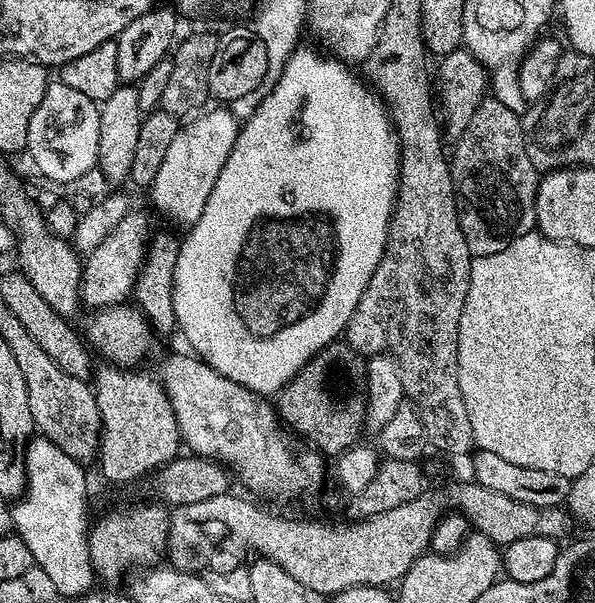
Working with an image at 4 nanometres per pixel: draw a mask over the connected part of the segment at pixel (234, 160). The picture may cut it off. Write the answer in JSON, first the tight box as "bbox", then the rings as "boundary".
{"bbox":[173,46,399,394],"boundary":[[[299,46],[288,58],[280,80],[273,86],[271,93],[264,98],[256,108],[256,112],[251,117],[242,121],[237,142],[233,142],[233,150],[229,150],[229,158],[225,166],[221,166],[221,174],[217,174],[217,182],[209,194],[209,202],[205,202],[205,211],[201,213],[201,218],[186,229],[187,237],[184,235],[179,241],[179,253],[177,254],[177,270],[173,270],[173,310],[175,311],[175,323],[178,331],[183,331],[183,336],[187,339],[187,344],[192,353],[204,364],[217,370],[225,378],[245,386],[250,392],[260,394],[278,394],[297,375],[307,363],[317,355],[326,344],[336,343],[346,333],[349,318],[353,318],[353,310],[357,310],[357,302],[361,302],[361,294],[365,294],[365,286],[369,286],[369,278],[373,278],[373,270],[377,270],[377,262],[381,262],[383,251],[387,245],[387,235],[391,229],[391,211],[395,209],[395,198],[399,191],[399,137],[393,131],[391,117],[387,114],[387,105],[379,99],[378,95],[362,79],[358,80],[354,76],[352,69],[338,58],[330,55],[322,56],[319,52],[314,52],[311,48]]]}

